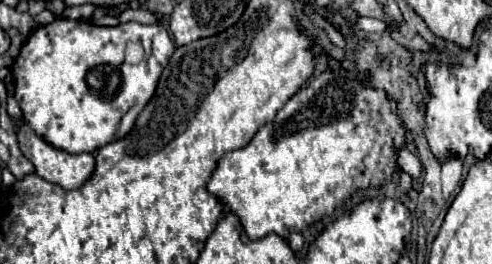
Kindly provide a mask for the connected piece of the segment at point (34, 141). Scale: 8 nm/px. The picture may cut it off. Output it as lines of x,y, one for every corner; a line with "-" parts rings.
28,124
20,126
18,142
22,154
34,164
36,174
48,182
60,184
64,190
76,190
92,176
96,160
92,154
68,154
52,148
30,130

